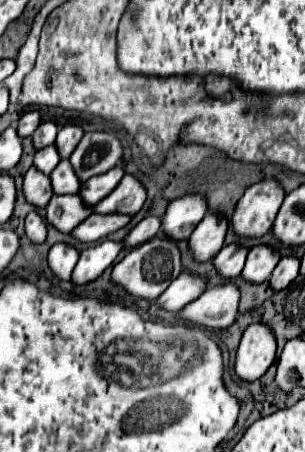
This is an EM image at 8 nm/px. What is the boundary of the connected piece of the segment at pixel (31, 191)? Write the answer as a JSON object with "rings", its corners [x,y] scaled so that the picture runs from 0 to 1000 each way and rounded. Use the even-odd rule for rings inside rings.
{"rings":[[[111,369],[92,374],[92,383],[79,387],[72,427],[79,427],[79,440],[105,458],[118,458],[125,467],[138,467],[151,458],[157,440],[170,436],[170,414],[157,405],[157,387],[131,387],[131,378],[118,378]]]}

